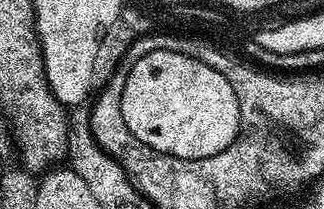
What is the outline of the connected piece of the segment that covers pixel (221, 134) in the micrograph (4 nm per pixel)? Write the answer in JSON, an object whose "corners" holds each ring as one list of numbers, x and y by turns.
{"corners":[[178,49,149,51,149,55,141,55,141,59,137,59,137,63,133,63,133,71,129,71,129,79,125,79,125,91,121,91,121,115,125,115,125,123,129,127,129,131,133,131,133,135,137,135,137,139,141,139,141,143,153,147,153,151,161,151,165,155,173,155,177,159,189,159,190,161,205,159,209,155,217,155,221,151,225,151,230,145,235,144,240,136,239,115,241,115,241,109,235,104,235,97,229,96,228,84,229,79,225,79,225,75,221,75,221,71,209,67,199,57,180,53]]}

